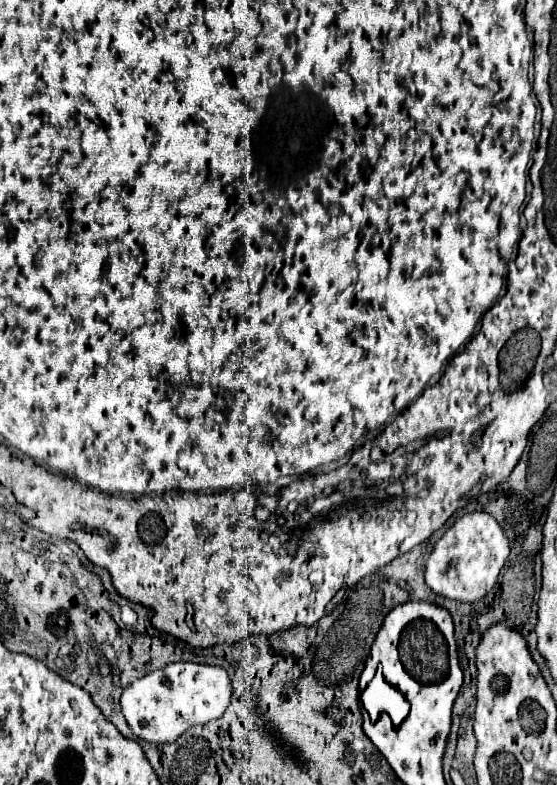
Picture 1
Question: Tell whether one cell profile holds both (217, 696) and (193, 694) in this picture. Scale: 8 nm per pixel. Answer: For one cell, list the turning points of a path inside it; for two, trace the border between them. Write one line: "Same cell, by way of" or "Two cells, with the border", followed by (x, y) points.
Same cell, by way of (205, 694)

